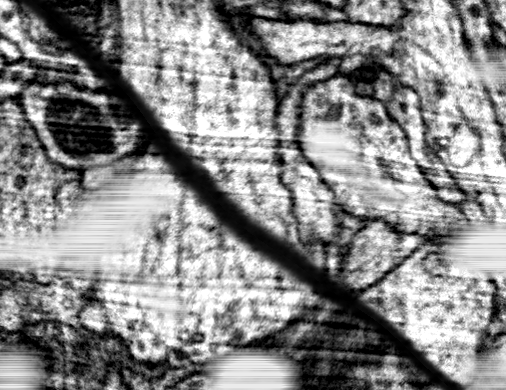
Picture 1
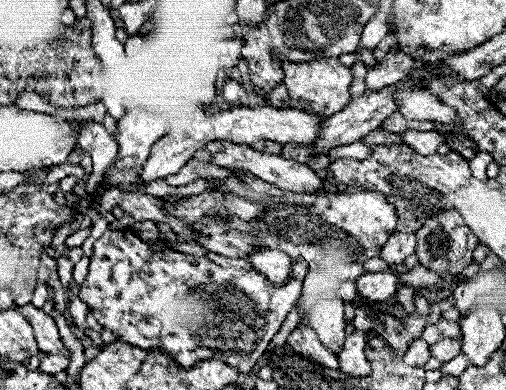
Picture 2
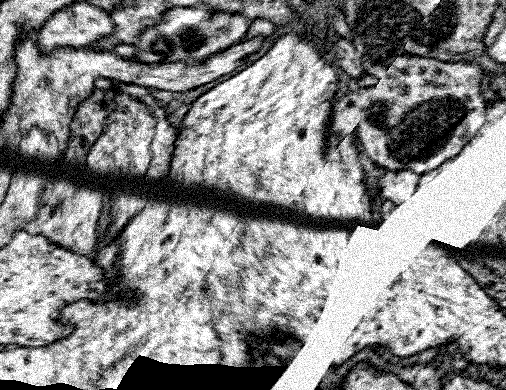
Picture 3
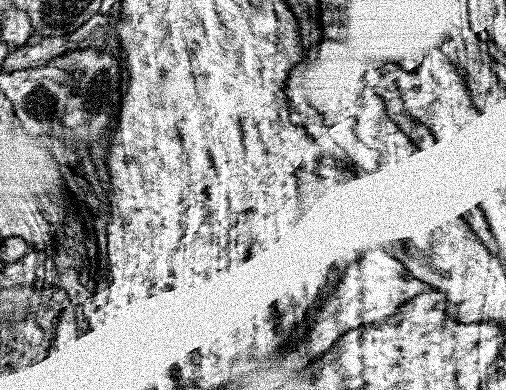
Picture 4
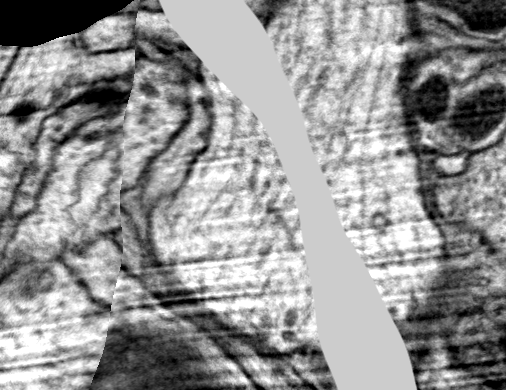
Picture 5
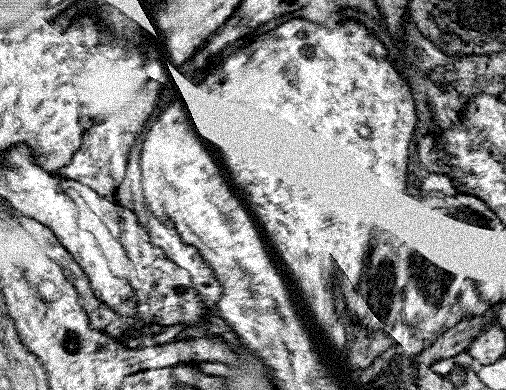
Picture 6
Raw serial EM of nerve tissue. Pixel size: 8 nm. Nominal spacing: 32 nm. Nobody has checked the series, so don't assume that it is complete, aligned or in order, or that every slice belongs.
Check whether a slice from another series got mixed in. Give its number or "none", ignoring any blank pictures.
2

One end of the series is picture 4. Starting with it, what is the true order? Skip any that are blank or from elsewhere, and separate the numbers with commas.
4, 6, 5, 1, 3

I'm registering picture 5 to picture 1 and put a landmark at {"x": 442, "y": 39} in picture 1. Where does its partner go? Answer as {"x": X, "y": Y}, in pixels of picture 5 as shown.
{"x": 32, "y": 70}

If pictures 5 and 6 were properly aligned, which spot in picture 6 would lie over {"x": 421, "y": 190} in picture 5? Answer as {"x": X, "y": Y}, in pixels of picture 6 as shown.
{"x": 406, "y": 161}

